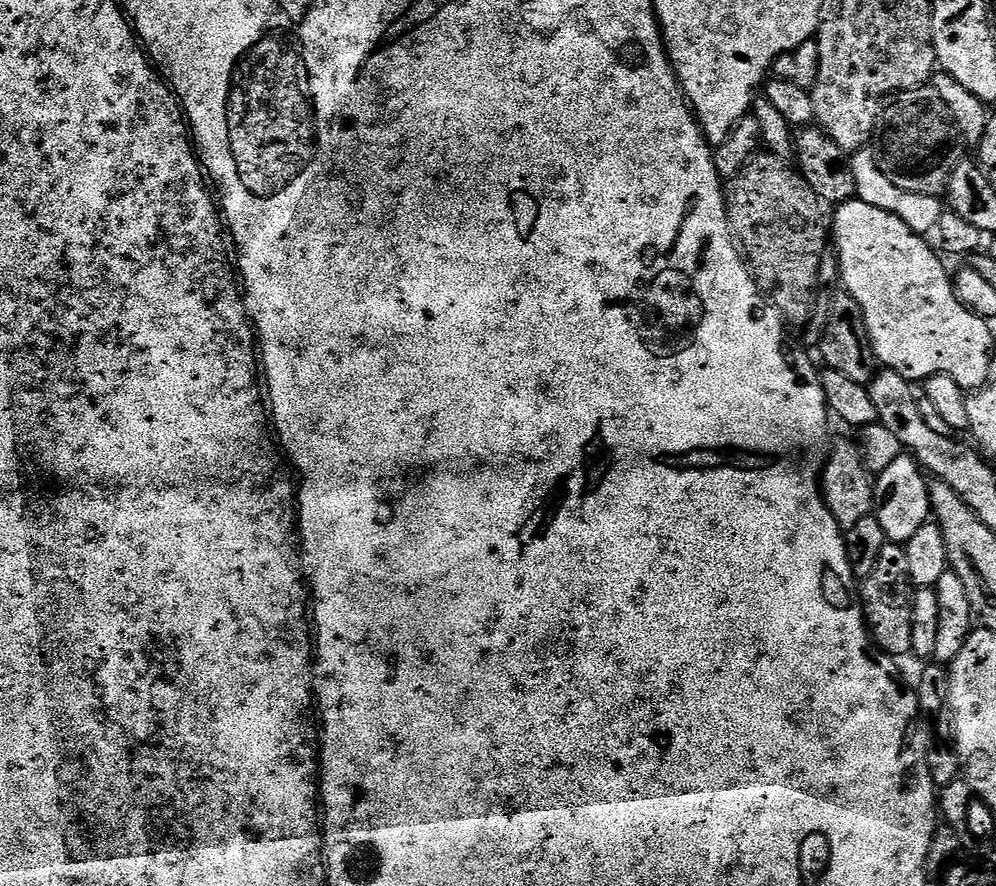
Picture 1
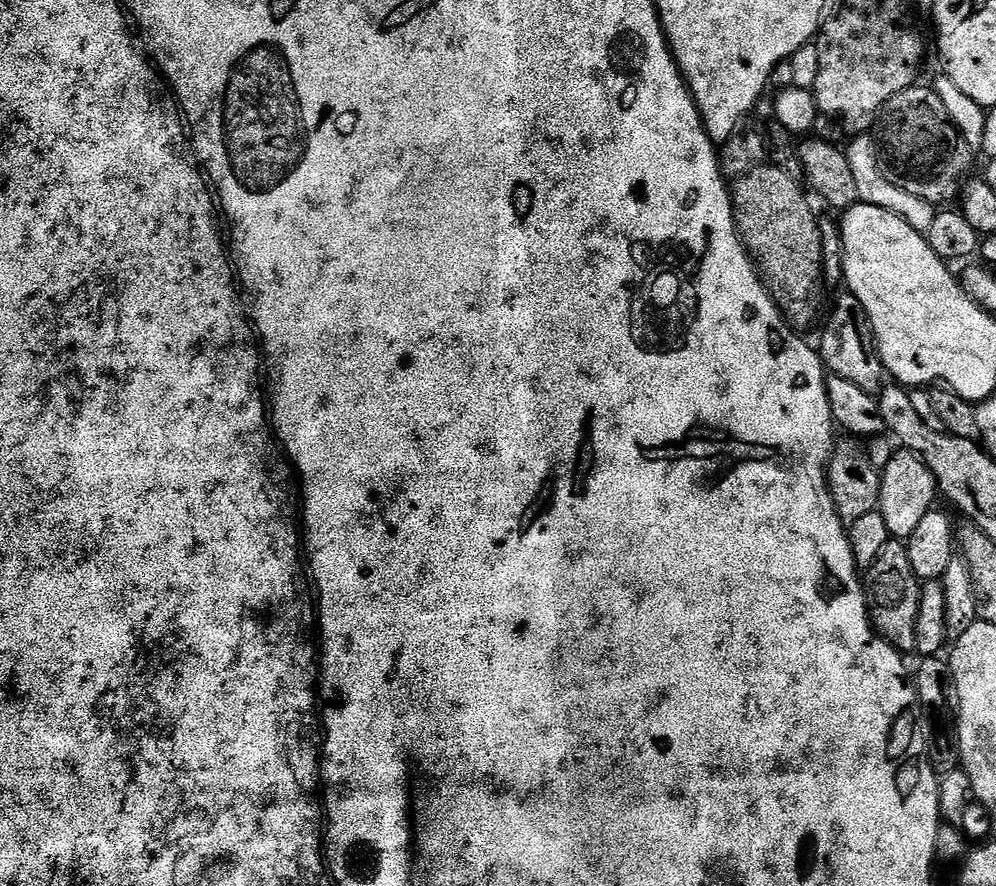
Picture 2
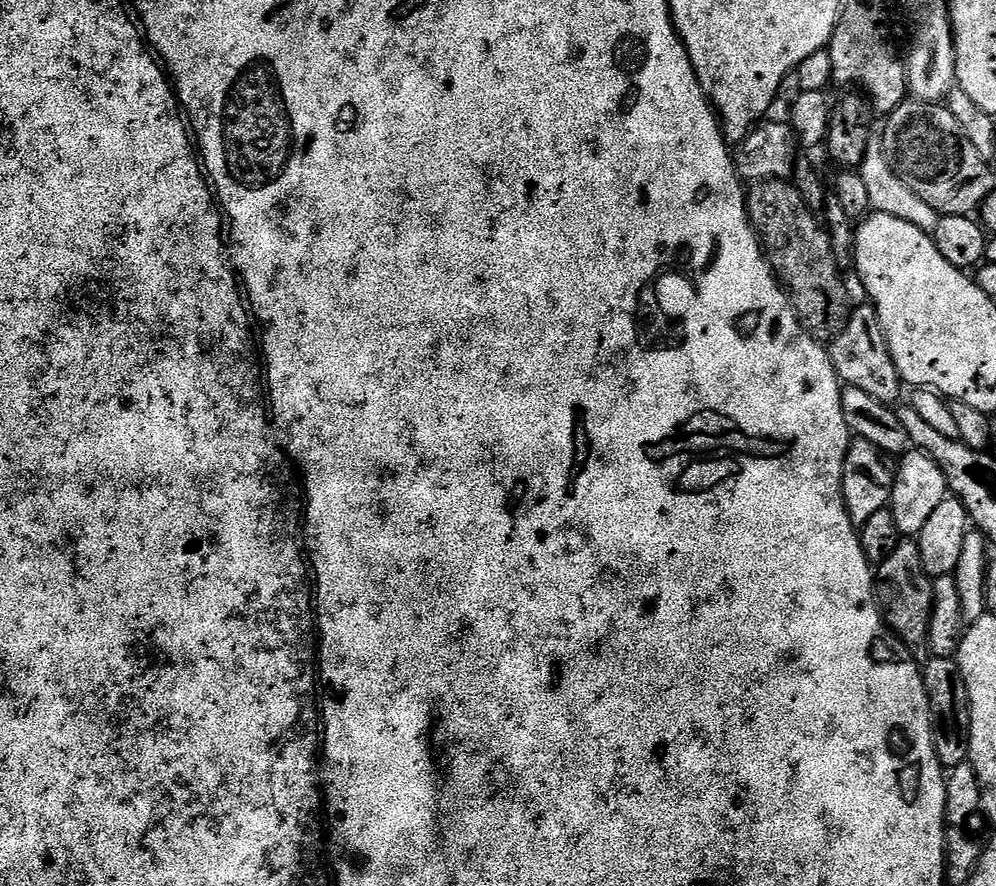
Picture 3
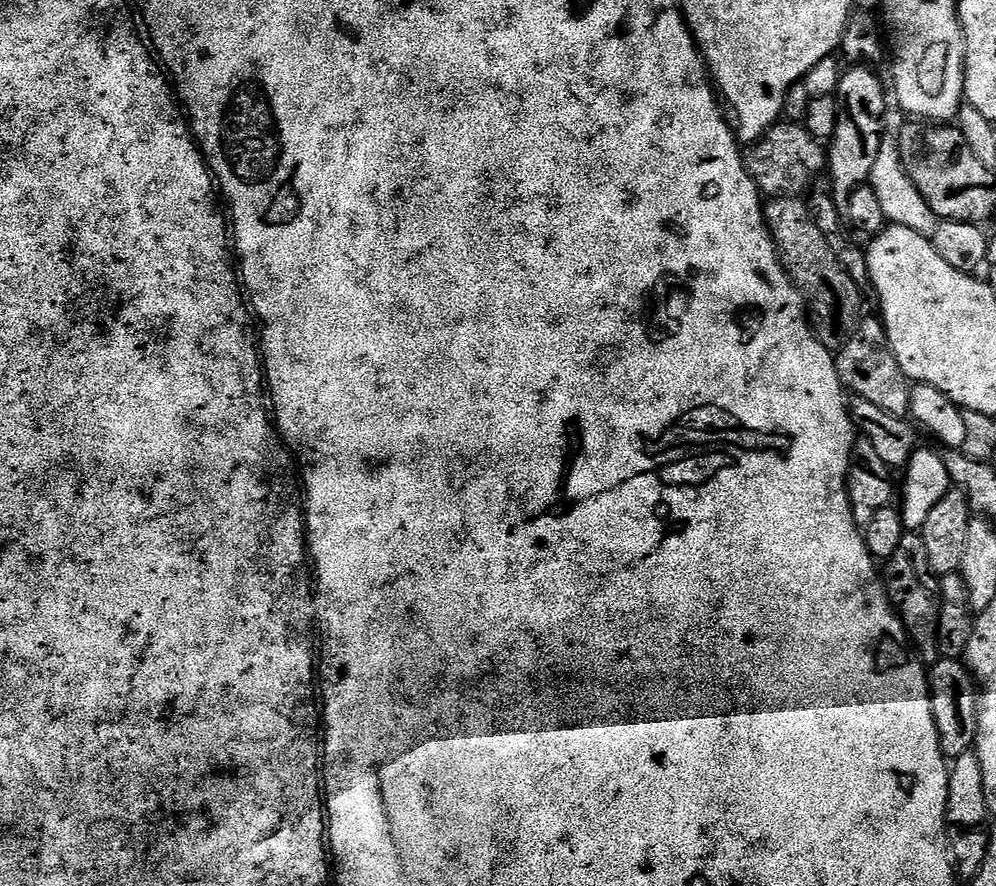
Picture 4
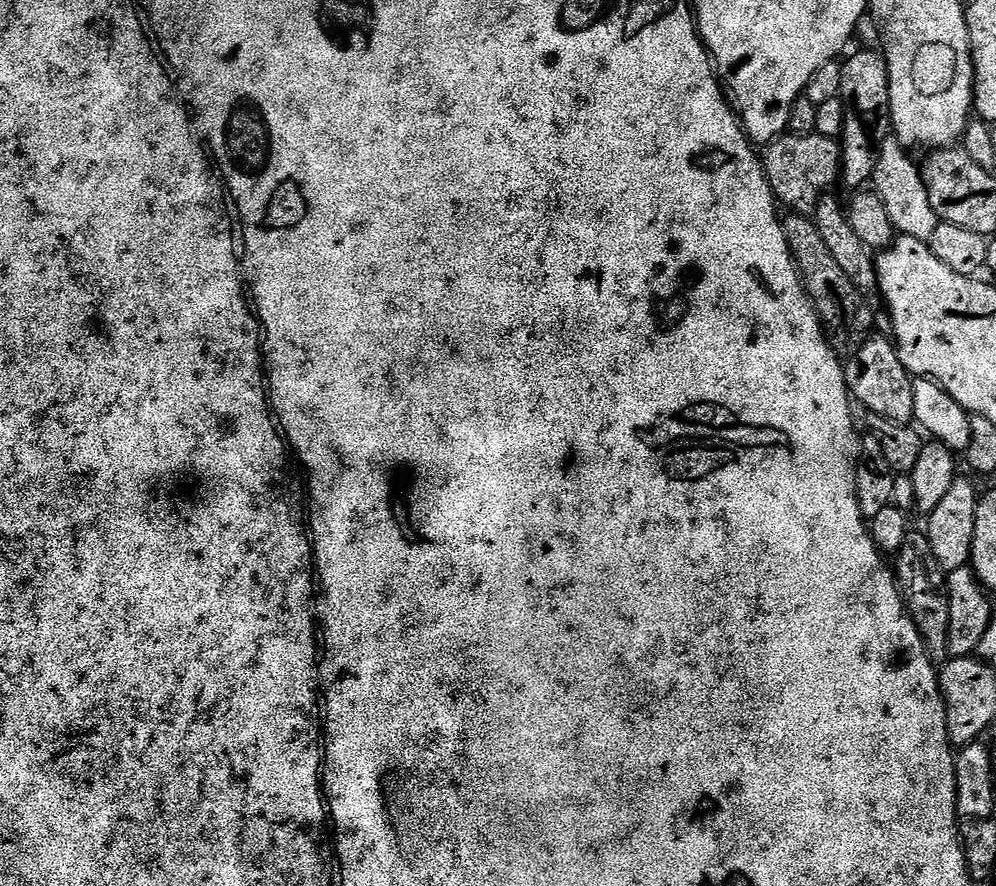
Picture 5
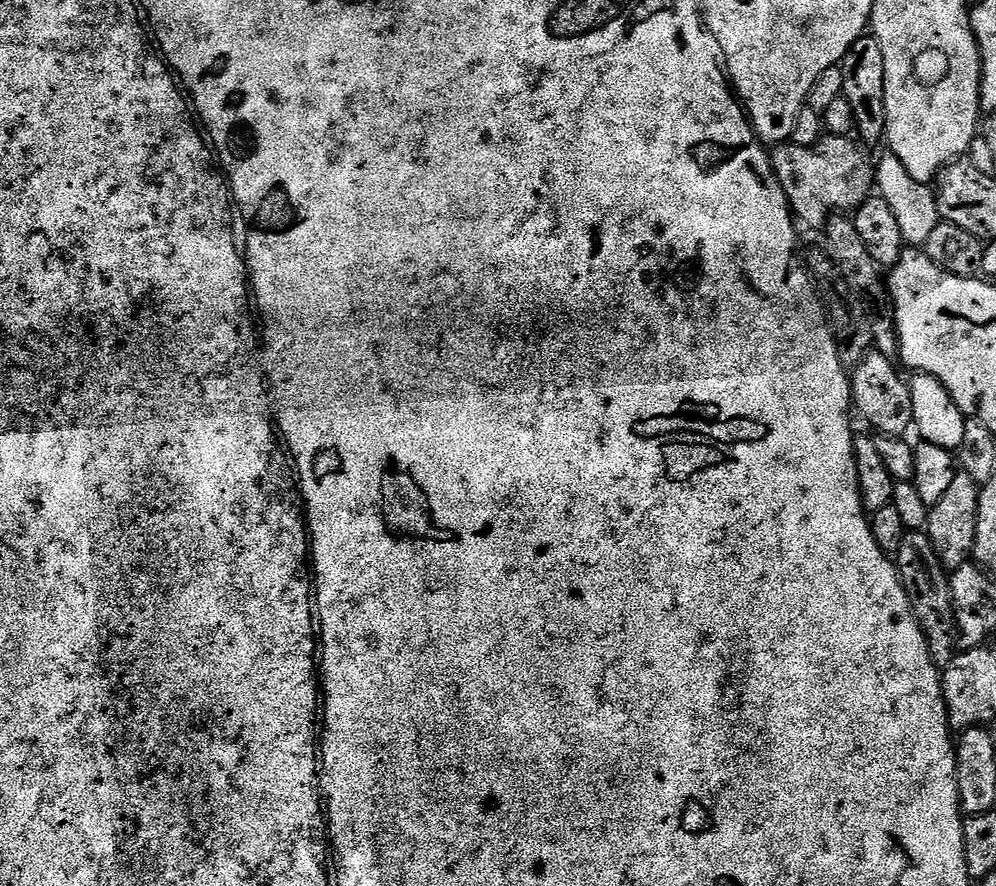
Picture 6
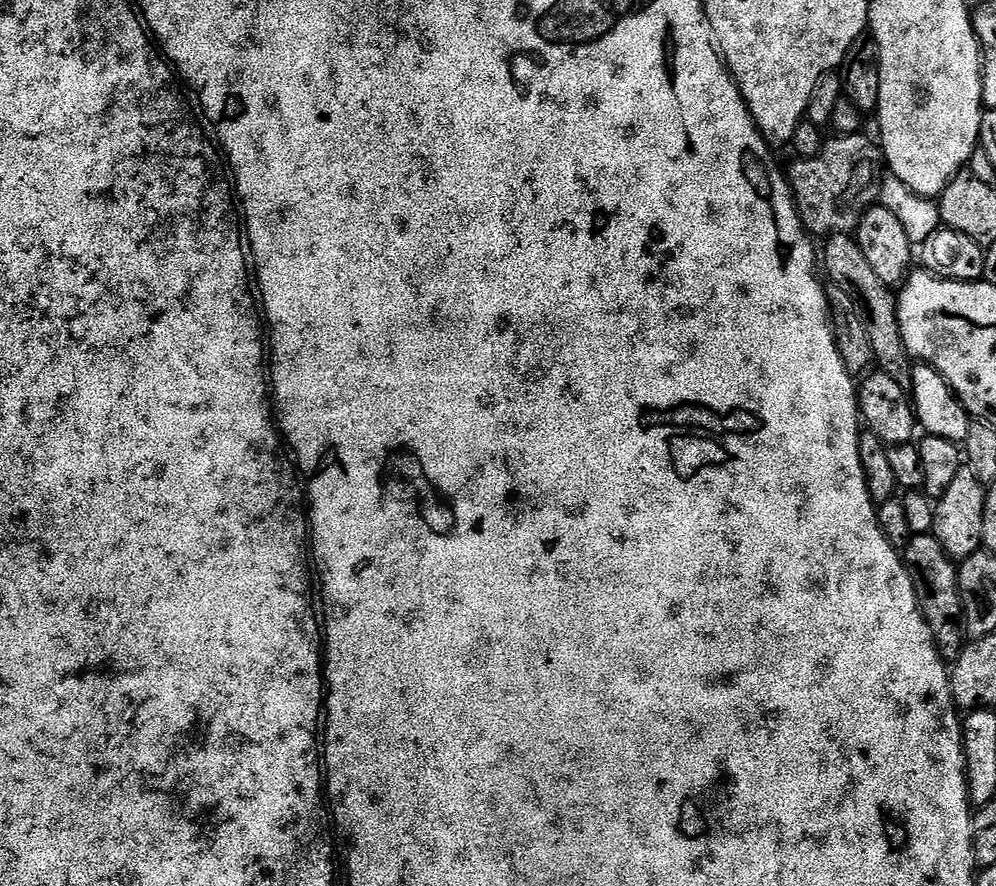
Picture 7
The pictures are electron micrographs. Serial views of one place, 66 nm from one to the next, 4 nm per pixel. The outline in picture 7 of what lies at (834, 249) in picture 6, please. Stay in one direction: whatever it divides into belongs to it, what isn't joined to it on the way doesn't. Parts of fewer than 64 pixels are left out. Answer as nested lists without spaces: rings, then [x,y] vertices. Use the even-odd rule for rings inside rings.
[[[831,235],[822,244],[822,268],[827,279],[838,285],[858,306],[866,322],[866,334],[870,338],[870,346],[874,346],[876,355],[875,363],[879,371],[890,374],[898,386],[905,390],[912,386],[912,369],[910,357],[900,329],[900,310],[898,307],[898,296],[895,291],[878,274],[874,274],[870,262],[866,262],[866,254],[862,254],[860,244],[851,235]]]

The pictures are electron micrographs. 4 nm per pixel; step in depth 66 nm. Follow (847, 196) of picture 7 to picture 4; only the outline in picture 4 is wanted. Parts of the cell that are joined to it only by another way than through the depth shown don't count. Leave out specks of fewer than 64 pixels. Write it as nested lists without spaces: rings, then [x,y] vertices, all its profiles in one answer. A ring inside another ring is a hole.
[[[777,122],[759,137],[751,145],[752,149],[747,149],[744,152],[744,165],[746,170],[754,179],[756,183],[760,185],[761,189],[768,194],[787,194],[790,196],[799,197],[804,191],[810,179],[814,175],[825,171],[827,167],[827,151],[825,147],[808,132],[807,127],[800,122]]]

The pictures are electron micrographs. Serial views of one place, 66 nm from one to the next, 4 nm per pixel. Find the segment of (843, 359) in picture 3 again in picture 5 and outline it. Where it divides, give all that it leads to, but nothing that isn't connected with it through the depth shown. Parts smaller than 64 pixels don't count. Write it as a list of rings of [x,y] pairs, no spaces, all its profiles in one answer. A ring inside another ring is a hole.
[[[869,335],[864,345],[843,361],[842,367],[848,395],[857,405],[860,403],[865,408],[865,413],[881,416],[895,424],[913,423],[914,377],[906,370],[906,366],[902,366],[902,358],[896,350],[896,345],[887,335]]]

